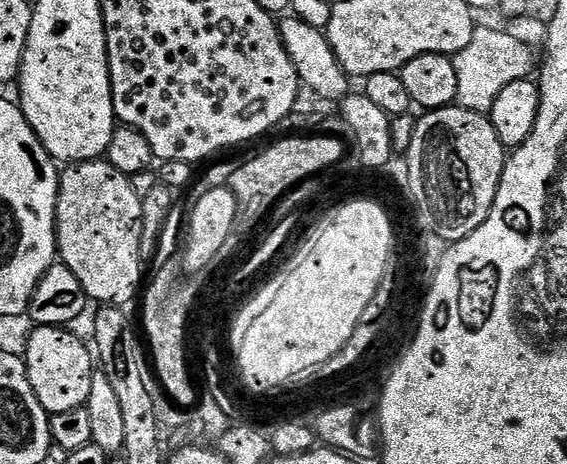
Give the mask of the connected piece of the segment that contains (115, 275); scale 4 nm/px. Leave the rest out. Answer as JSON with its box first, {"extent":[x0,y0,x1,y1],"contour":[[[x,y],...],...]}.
{"extent":[55,159,145,307],"contour":[[[106,159],[97,161],[80,161],[78,165],[73,165],[62,170],[59,178],[59,198],[57,199],[57,207],[55,208],[55,240],[57,242],[57,253],[61,258],[62,264],[69,267],[69,271],[73,271],[73,275],[77,275],[77,283],[81,283],[81,287],[87,292],[88,298],[92,302],[100,301],[100,306],[118,306],[127,307],[131,300],[138,298],[141,293],[143,281],[143,268],[145,262],[141,255],[141,239],[143,238],[143,198],[137,195],[137,191],[133,191],[133,183],[130,176],[121,171],[117,171],[117,167],[113,167]]]}

